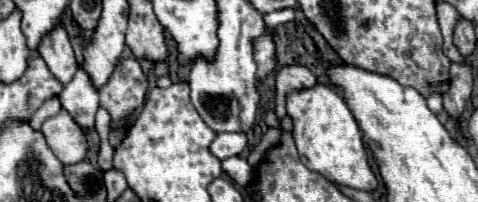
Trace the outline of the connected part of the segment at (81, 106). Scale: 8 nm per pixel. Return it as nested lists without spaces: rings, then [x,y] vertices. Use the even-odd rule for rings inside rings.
[[[79,68],[69,84],[65,84],[59,94],[61,106],[71,114],[71,118],[85,130],[89,150],[99,152],[101,140],[95,130],[95,112],[99,108],[99,92],[91,86],[89,76]]]

